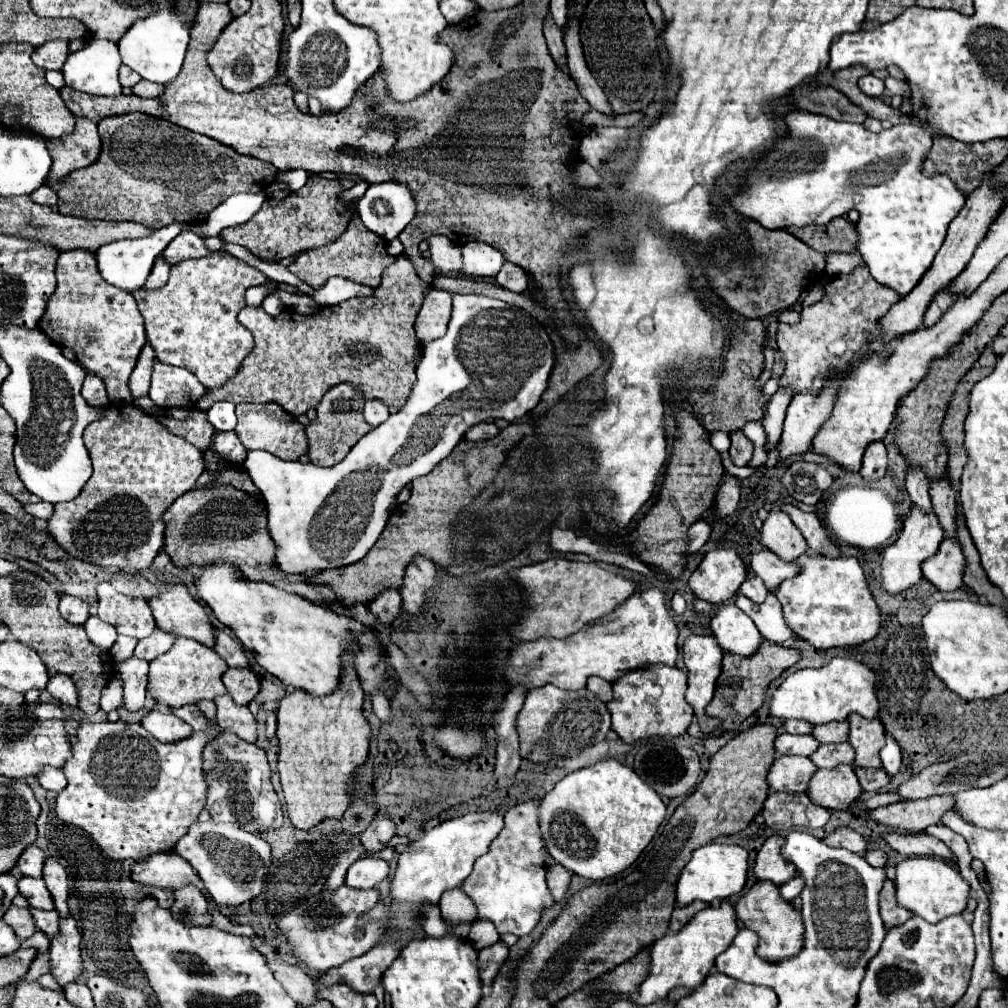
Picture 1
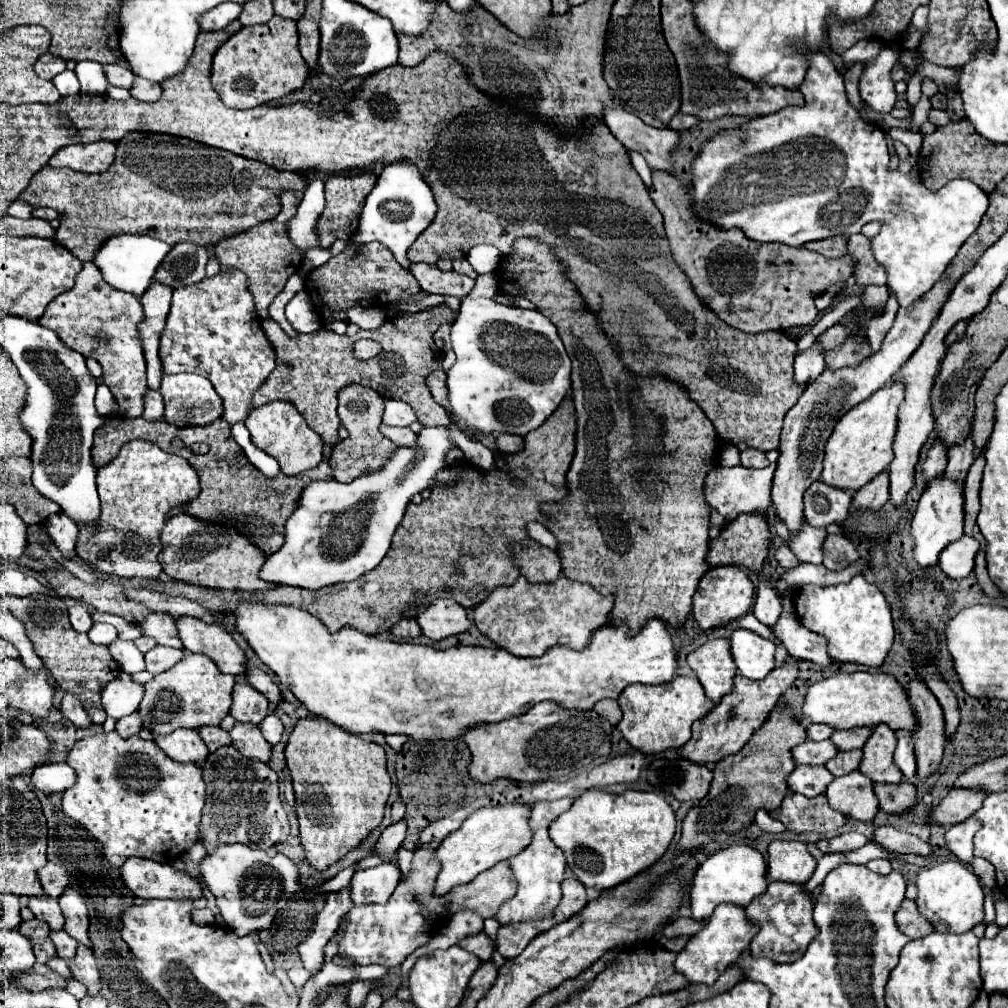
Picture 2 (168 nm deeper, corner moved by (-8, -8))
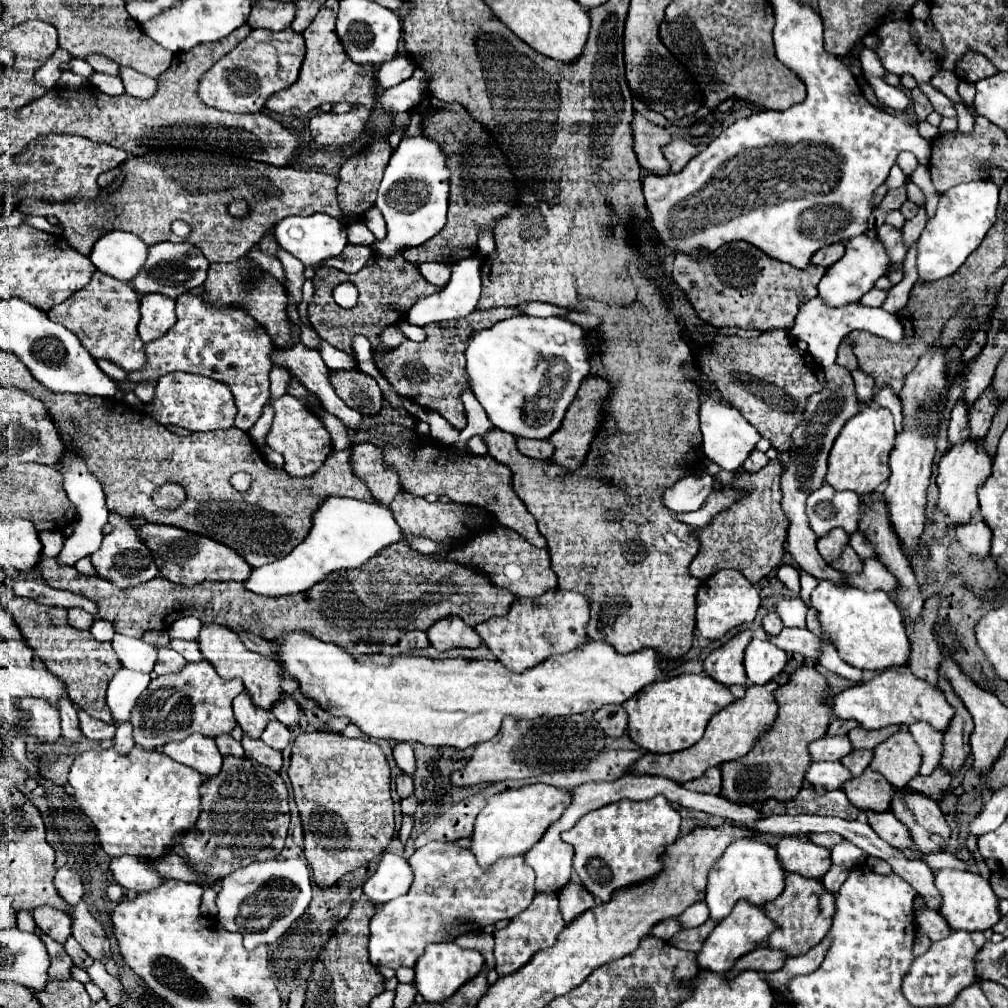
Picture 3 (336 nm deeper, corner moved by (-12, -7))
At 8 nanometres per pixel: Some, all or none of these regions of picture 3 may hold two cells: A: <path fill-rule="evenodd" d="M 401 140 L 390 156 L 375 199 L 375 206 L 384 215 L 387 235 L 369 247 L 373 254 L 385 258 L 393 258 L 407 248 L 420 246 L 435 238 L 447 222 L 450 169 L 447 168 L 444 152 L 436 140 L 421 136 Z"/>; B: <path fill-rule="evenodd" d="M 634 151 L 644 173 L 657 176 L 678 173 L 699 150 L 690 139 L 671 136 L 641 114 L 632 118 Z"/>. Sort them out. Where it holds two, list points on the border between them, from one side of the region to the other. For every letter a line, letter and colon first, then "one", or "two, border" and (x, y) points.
A: one
B: two, border (671, 136), (670, 140), (660, 148), (671, 171)

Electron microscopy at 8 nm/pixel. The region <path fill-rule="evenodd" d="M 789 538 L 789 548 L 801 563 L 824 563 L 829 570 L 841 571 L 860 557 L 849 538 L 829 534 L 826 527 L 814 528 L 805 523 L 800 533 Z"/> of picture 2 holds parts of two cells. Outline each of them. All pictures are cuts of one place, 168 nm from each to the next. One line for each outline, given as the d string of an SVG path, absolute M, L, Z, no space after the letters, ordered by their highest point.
M805 523L800 533L790 535L789 548L801 563L823 563L823 544L829 533L825 528L814 528Z
M829 534L823 544L823 563L829 570L841 571L859 559L857 547L845 536Z

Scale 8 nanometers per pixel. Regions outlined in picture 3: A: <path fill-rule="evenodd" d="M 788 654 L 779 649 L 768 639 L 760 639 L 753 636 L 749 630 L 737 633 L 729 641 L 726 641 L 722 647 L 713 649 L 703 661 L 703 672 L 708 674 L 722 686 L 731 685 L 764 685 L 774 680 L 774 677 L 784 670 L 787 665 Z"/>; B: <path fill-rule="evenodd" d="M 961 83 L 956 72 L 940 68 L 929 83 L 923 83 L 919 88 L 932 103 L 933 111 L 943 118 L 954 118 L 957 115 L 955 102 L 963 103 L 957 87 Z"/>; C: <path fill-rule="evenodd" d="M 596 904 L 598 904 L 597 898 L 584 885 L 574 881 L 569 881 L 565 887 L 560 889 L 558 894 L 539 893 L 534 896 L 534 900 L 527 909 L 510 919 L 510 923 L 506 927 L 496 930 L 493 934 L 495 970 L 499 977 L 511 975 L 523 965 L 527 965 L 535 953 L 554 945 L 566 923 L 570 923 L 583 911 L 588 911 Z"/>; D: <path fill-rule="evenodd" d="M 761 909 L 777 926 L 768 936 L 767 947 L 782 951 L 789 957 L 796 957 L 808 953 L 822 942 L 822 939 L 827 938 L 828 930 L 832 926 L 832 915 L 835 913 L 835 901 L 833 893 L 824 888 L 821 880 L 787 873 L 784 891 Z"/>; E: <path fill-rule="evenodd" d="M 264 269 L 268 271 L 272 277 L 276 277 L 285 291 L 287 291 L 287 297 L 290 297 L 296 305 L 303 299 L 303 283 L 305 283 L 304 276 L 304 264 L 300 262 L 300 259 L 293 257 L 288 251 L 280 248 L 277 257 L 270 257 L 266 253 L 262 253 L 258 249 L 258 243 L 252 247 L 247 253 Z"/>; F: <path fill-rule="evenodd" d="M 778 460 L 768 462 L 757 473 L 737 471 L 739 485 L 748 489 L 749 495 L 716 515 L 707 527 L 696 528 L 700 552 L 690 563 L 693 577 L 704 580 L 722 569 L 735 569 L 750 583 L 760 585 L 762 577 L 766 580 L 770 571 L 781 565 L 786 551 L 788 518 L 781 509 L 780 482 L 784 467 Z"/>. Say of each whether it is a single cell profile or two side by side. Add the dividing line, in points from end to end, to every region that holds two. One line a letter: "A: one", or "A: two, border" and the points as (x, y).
A: two, border (753, 636), (745, 646), (742, 660), (748, 683)
B: two, border (929, 84), (940, 90), (954, 102)
C: two, border (557, 894), (558, 907), (566, 922)
D: one
E: two, border (277, 257), (283, 269), (285, 288), (287, 290)
F: one

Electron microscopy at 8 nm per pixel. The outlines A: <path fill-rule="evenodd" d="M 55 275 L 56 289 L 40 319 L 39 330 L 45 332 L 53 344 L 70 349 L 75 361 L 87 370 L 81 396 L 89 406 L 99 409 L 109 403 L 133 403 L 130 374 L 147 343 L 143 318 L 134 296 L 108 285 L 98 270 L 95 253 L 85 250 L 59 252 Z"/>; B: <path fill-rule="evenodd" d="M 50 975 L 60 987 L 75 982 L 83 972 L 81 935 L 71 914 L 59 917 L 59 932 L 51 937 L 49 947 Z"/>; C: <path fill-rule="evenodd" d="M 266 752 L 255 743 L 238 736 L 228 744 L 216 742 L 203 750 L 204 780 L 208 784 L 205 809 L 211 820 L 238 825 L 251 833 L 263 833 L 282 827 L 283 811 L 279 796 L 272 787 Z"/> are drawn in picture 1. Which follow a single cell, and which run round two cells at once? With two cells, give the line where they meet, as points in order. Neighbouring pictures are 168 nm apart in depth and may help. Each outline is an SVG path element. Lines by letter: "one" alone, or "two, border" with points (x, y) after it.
A: two, border (87, 373), (95, 373), (103, 381), (107, 396), (111, 402)
B: one
C: one

